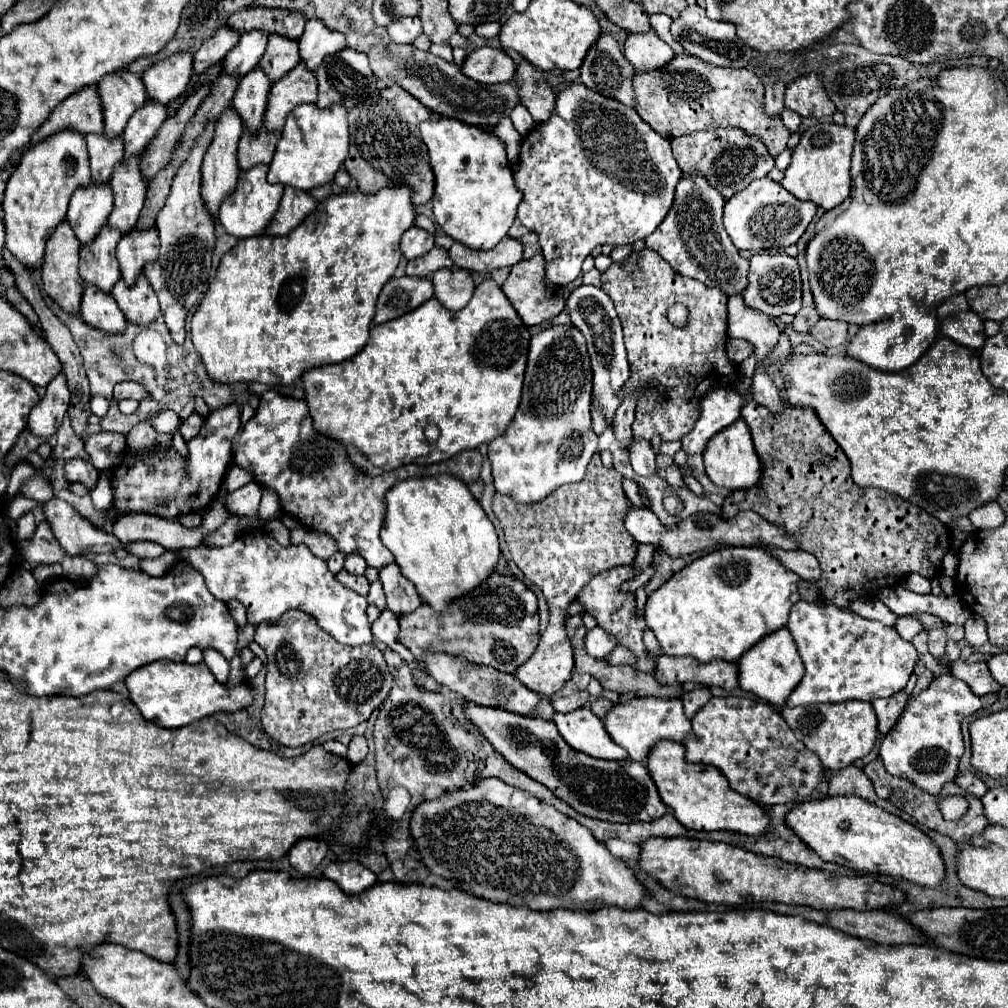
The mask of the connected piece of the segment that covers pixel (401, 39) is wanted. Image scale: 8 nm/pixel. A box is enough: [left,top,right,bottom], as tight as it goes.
[387,18,421,44]

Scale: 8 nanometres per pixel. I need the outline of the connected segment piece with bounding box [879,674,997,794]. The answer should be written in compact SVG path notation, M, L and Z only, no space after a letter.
M951 674L935 678L935 682L917 698L909 698L899 722L889 730L887 736L883 736L879 756L885 770L913 782L923 792L939 794L947 782L957 778L957 764L963 756L961 720L977 710L989 708L995 698L995 694L973 694L963 680Z

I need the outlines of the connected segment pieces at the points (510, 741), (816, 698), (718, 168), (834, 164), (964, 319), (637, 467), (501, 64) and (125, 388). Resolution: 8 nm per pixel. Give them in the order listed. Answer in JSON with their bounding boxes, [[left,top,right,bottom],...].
[[461,700,667,822],[787,600,917,706],[671,128,775,200],[783,122,855,210],[941,312,987,350],[631,440,657,476],[463,48,515,84],[113,382,147,400]]

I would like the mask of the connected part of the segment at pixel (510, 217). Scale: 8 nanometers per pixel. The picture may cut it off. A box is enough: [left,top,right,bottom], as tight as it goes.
[419,118,523,250]

